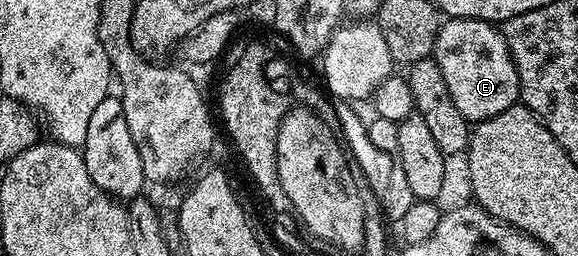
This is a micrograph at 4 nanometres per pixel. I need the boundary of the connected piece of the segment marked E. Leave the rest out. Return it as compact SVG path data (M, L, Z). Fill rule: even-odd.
M445 18L440 24L440 32L436 34L434 58L438 69L442 69L442 77L446 77L446 89L450 89L454 105L462 109L462 117L466 117L469 124L481 123L484 119L517 106L520 97L518 69L504 40L503 30L499 26L490 24L485 19Z

